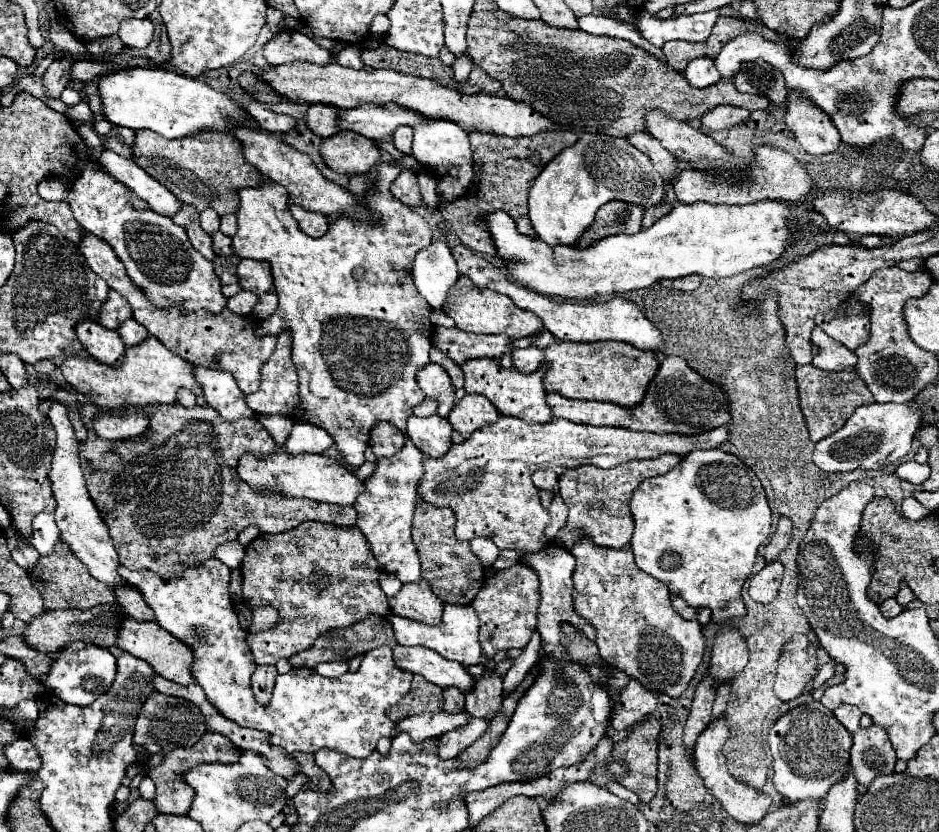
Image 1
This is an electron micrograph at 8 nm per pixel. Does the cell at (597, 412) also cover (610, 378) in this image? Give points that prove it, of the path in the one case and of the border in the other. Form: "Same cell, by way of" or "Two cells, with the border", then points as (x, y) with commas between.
Two cells, with the border (562, 395), (567, 399), (595, 400), (631, 408), (636, 407), (643, 401), (649, 385)

